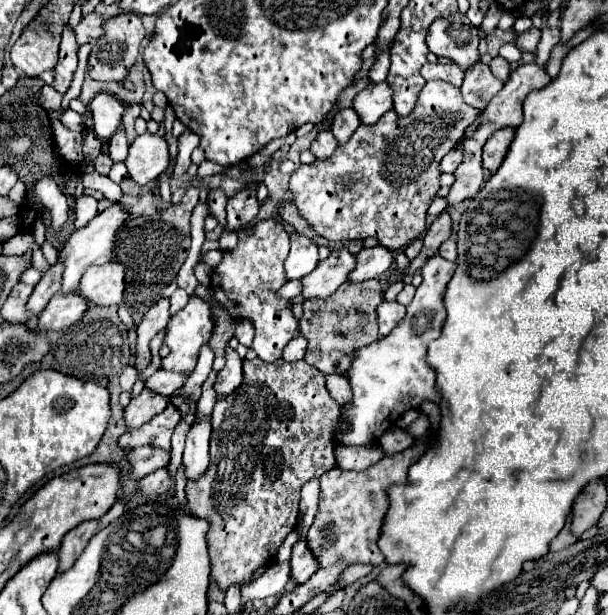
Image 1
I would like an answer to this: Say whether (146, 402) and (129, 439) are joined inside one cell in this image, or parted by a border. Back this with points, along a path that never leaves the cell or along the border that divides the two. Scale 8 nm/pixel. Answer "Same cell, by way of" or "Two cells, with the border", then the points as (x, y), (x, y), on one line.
Two cells, with the border (129, 430), (137, 429), (142, 427), (142, 425), (148, 424), (156, 415), (159, 415), (171, 403)

